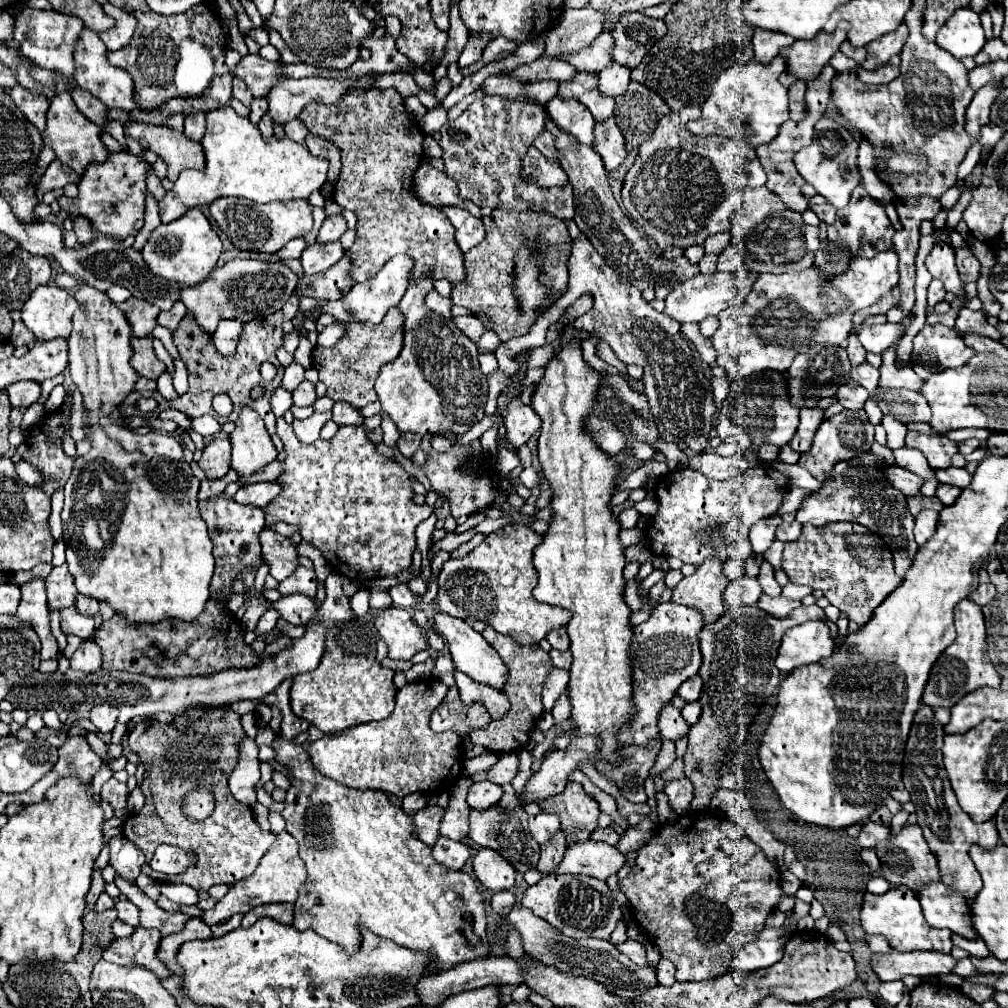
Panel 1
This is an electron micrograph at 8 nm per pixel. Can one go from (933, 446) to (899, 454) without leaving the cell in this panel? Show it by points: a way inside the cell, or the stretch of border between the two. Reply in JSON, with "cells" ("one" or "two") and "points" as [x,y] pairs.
{"cells":"two","points":[[905,446],[920,450],[924,454],[924,457],[926,457],[926,459],[928,460],[930,467],[934,470]]}

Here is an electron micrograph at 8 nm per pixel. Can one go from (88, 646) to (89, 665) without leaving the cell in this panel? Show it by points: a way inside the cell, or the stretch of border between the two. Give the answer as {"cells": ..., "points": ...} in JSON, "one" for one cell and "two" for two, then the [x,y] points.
{"cells":"one","points":[[88,656]]}

